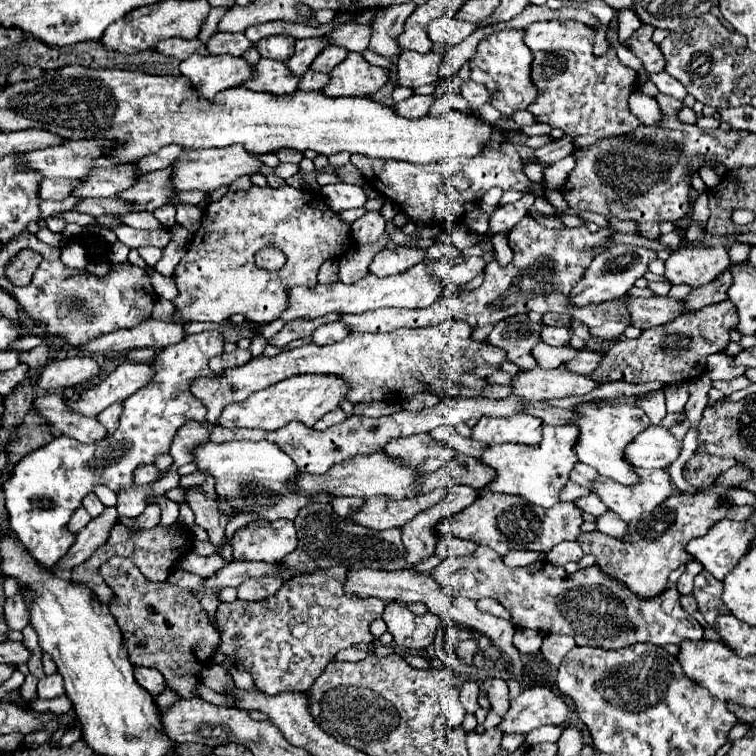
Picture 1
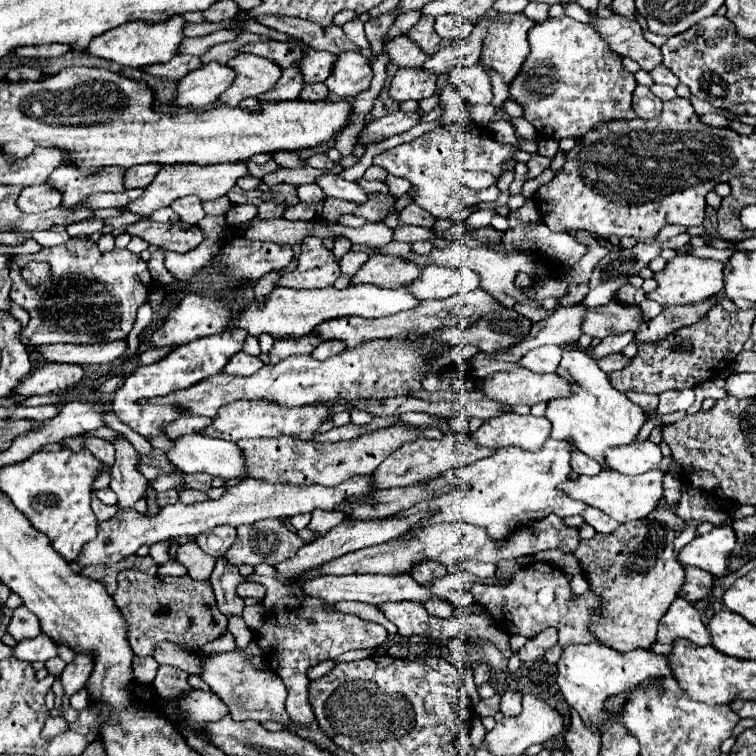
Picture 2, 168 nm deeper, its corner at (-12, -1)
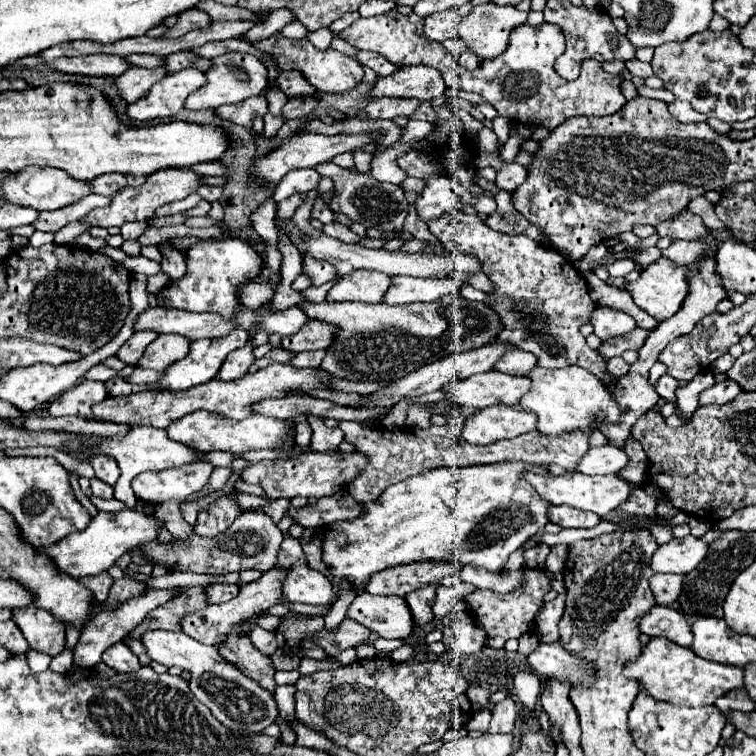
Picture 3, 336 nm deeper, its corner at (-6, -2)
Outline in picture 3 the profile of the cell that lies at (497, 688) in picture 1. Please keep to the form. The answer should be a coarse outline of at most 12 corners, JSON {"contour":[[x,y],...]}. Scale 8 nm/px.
{"contour":[[506,697],[492,709],[490,733],[510,733],[516,703]]}

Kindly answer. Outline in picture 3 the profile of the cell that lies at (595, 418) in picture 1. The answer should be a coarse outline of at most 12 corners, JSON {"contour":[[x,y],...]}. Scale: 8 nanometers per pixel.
{"contour":[[534,367],[520,405],[542,435],[598,429],[622,415],[582,367]]}

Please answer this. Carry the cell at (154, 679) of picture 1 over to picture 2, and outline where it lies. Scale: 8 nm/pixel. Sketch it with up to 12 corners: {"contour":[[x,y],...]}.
{"contour":[[134,656],[132,672],[140,684],[152,684],[158,662],[152,656]]}

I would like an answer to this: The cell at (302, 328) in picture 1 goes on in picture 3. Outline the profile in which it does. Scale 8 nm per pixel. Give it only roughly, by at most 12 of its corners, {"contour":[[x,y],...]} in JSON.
{"contour":[[282,347],[270,349],[250,367],[250,373],[270,363],[290,363],[296,353]]}

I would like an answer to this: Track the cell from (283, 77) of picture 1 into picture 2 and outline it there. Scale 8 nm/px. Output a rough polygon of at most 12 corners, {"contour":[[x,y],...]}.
{"contour":[[236,54],[226,66],[236,74],[220,102],[238,106],[270,90],[282,74],[274,62]]}

